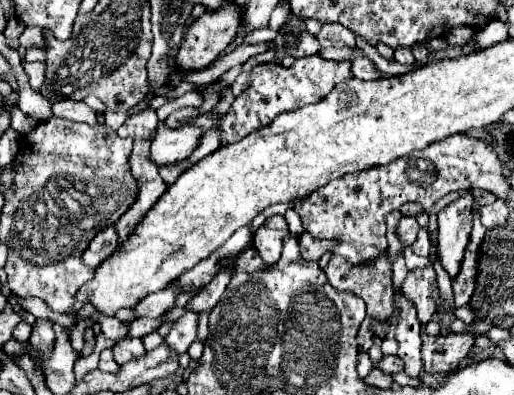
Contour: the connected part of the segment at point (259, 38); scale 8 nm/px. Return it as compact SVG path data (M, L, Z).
M269 27L254 30L246 35L243 40L244 44L263 43L267 41L274 41L278 31L272 30Z

